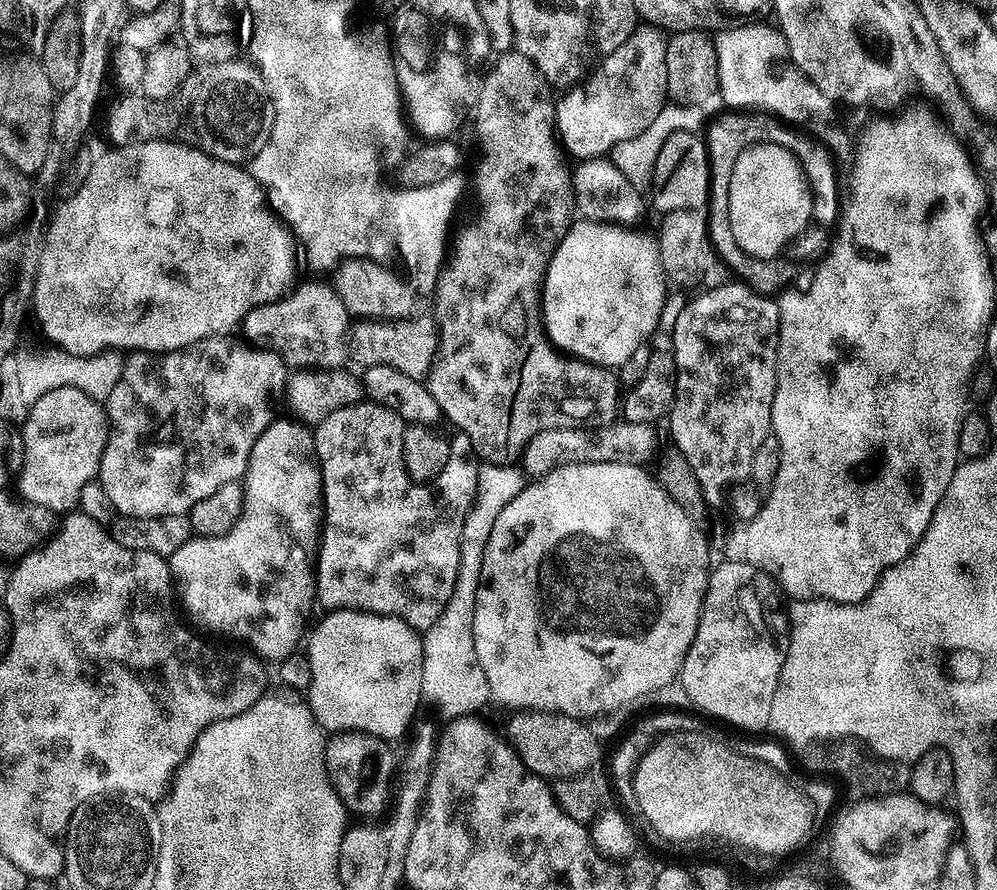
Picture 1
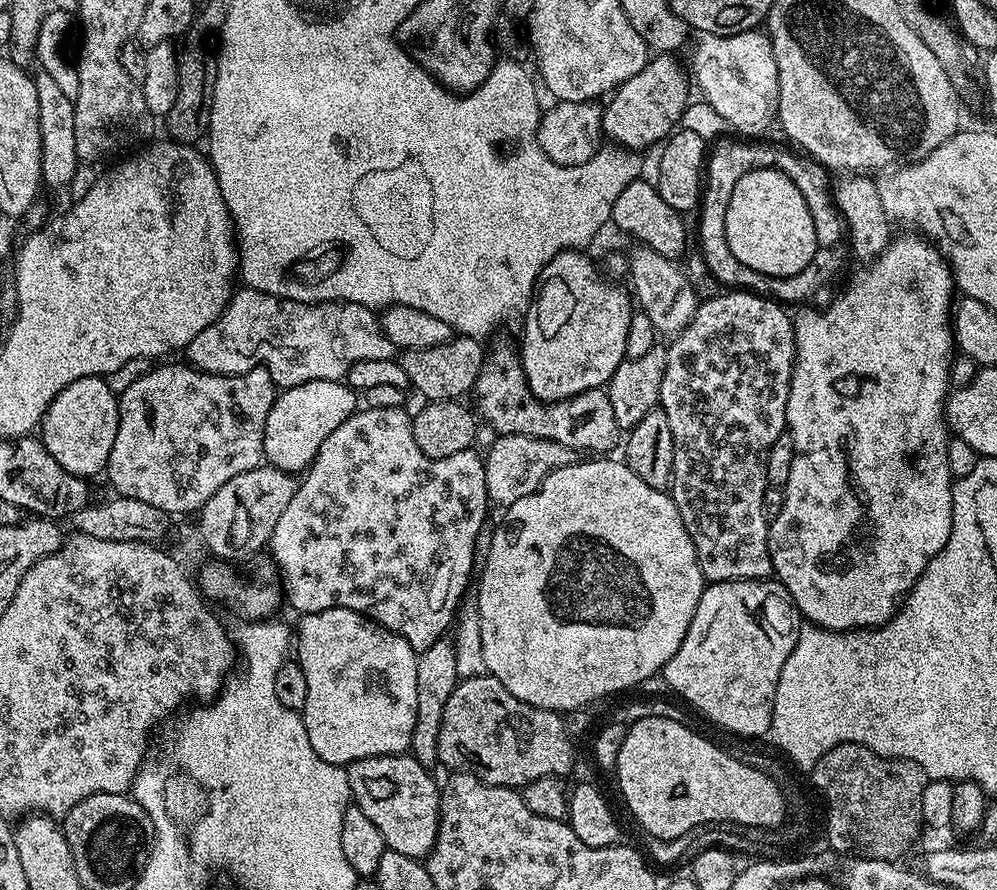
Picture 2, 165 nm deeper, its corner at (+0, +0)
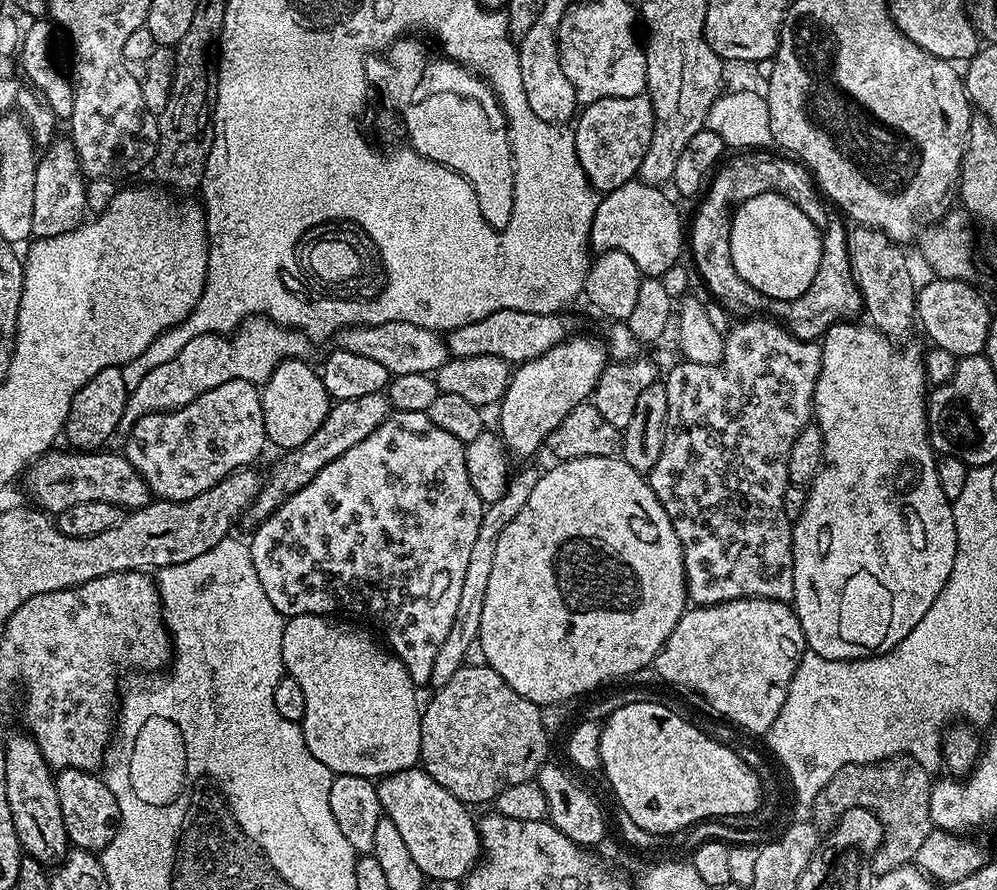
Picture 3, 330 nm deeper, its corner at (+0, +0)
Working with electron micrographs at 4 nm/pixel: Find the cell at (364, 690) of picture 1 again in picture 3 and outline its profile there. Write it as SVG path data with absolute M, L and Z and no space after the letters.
M294 616L285 623L282 630L282 662L287 675L302 686L302 695L306 698L306 714L302 721L306 746L310 746L310 754L318 758L334 774L341 776L367 776L369 778L383 778L401 772L407 768L414 768L420 764L420 717L422 715L421 701L416 701L418 686L410 678L406 666L387 647L375 644L364 632L351 628L348 624L335 624L335 619L328 616Z

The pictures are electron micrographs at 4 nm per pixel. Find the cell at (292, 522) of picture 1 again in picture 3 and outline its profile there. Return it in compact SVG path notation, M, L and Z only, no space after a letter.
M284 360L272 372L272 377L262 385L262 410L264 434L269 445L277 444L280 450L300 448L326 418L330 397L319 371L304 360Z

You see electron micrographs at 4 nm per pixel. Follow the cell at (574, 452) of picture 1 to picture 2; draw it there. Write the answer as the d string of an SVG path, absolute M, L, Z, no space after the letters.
M506 436L495 437L496 441L488 448L488 456L483 457L486 470L486 490L488 499L493 505L507 506L518 502L518 498L526 498L534 494L542 486L544 479L554 470L565 468L577 463L577 449L562 446L562 442L554 442L546 438L533 436Z

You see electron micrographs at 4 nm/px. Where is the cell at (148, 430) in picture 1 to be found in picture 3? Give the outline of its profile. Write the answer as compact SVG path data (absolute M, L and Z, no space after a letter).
M231 380L222 382L222 386L214 386L214 390L206 390L206 394L194 398L194 402L172 412L146 414L127 429L128 441L122 447L122 454L130 466L138 470L153 497L161 500L194 498L225 480L231 472L239 472L241 468L255 465L255 460L263 454L266 437L261 395L261 389L257 385L245 380Z

